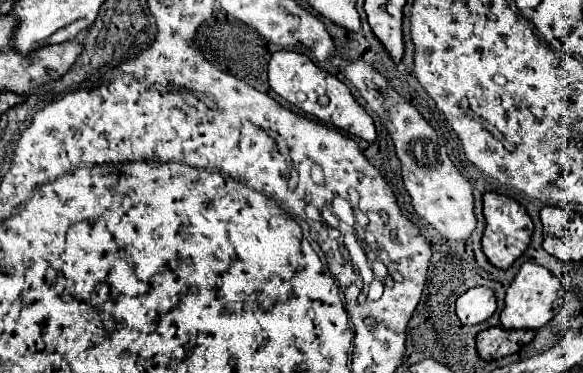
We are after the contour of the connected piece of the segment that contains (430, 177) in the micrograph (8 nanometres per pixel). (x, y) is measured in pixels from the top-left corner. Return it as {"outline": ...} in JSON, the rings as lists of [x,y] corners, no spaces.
{"outline":[[[351,62],[347,66],[347,80],[361,92],[367,106],[377,112],[381,124],[389,130],[397,158],[401,160],[401,176],[405,190],[411,196],[413,210],[447,240],[469,238],[477,226],[473,214],[473,188],[449,160],[445,146],[439,144],[439,136],[429,122],[409,102],[405,102],[377,70],[369,68],[365,62]]]}

